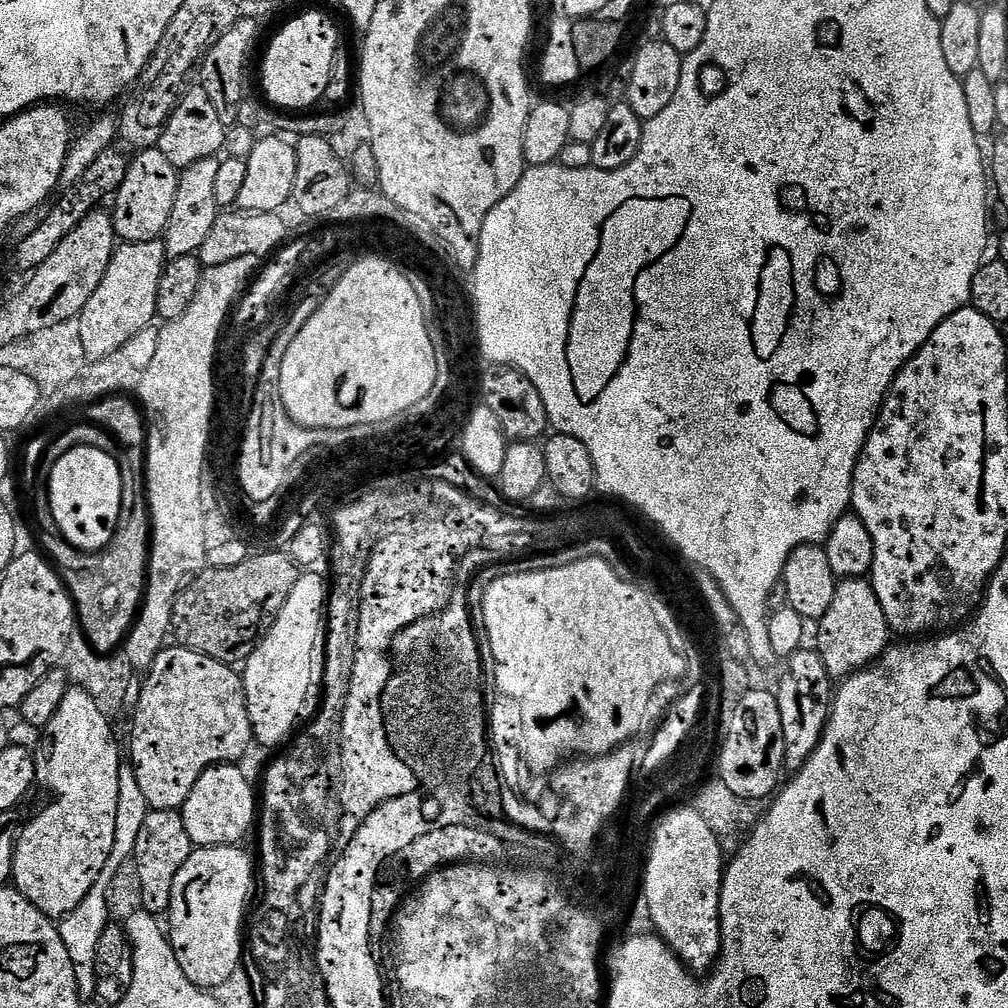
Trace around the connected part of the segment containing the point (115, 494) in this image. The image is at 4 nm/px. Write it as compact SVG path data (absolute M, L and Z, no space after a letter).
M88 444L82 445L81 448L72 446L58 458L52 472L46 477L46 485L49 494L50 520L60 527L56 527L59 535L77 552L99 554L114 538L122 510L124 487L119 459L115 455L112 457L110 453L103 452L100 448L91 448Z

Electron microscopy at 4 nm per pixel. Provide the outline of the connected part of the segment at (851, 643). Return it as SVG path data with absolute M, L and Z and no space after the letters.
M867 579L840 580L836 585L834 602L819 620L814 648L820 653L833 681L843 682L865 668L871 668L890 647L888 619Z

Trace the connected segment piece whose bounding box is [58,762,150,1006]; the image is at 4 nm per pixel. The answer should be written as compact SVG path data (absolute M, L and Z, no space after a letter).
M124 762L120 765L120 781L118 782L118 814L114 818L114 847L110 850L110 858L106 858L106 866L90 888L86 897L58 924L59 936L65 943L69 953L70 962L74 965L76 993L81 1005L95 1001L97 992L97 974L94 970L95 955L98 952L99 939L103 931L111 923L111 916L106 904L106 891L111 879L118 870L122 870L135 857L138 834L142 831L142 822L146 822L150 809L146 802L146 794L142 794L142 786L138 786L136 773L133 772L131 763Z

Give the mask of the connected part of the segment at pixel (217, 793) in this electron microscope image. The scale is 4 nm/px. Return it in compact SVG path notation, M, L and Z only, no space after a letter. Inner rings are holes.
M217 764L215 768L207 768L198 782L194 782L194 790L190 790L190 798L186 798L182 809L186 834L190 834L193 845L201 848L236 846L251 828L253 831L258 816L258 796L252 793L247 778L238 769L236 764Z

